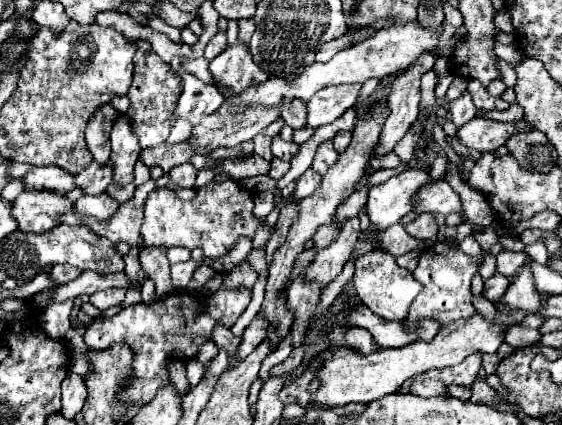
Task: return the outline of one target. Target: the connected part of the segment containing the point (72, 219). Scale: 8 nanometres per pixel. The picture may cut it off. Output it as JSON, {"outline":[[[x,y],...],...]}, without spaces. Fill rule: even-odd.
{"outline":[[[154,180],[144,182],[136,188],[136,194],[132,200],[120,204],[118,212],[110,220],[96,220],[96,218],[80,218],[74,207],[66,214],[58,216],[58,224],[70,224],[70,226],[84,226],[90,232],[98,236],[106,236],[112,242],[124,240],[126,244],[140,244],[140,224],[144,216],[144,200],[146,196],[156,188]]]}

